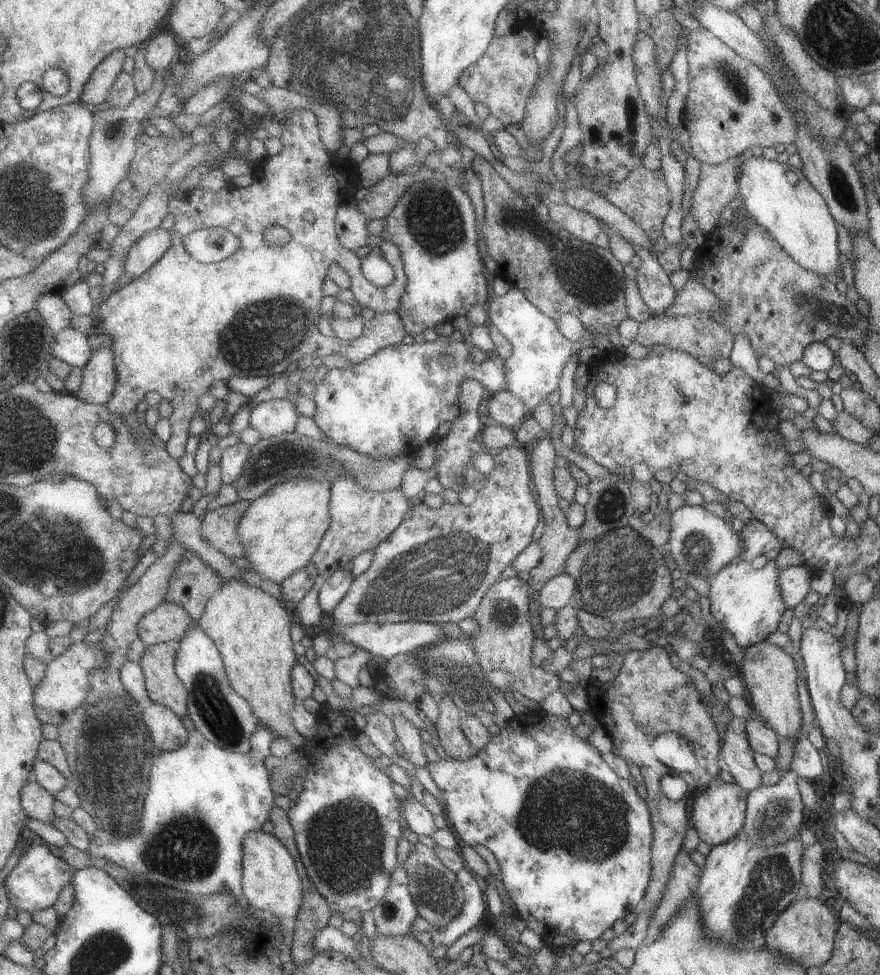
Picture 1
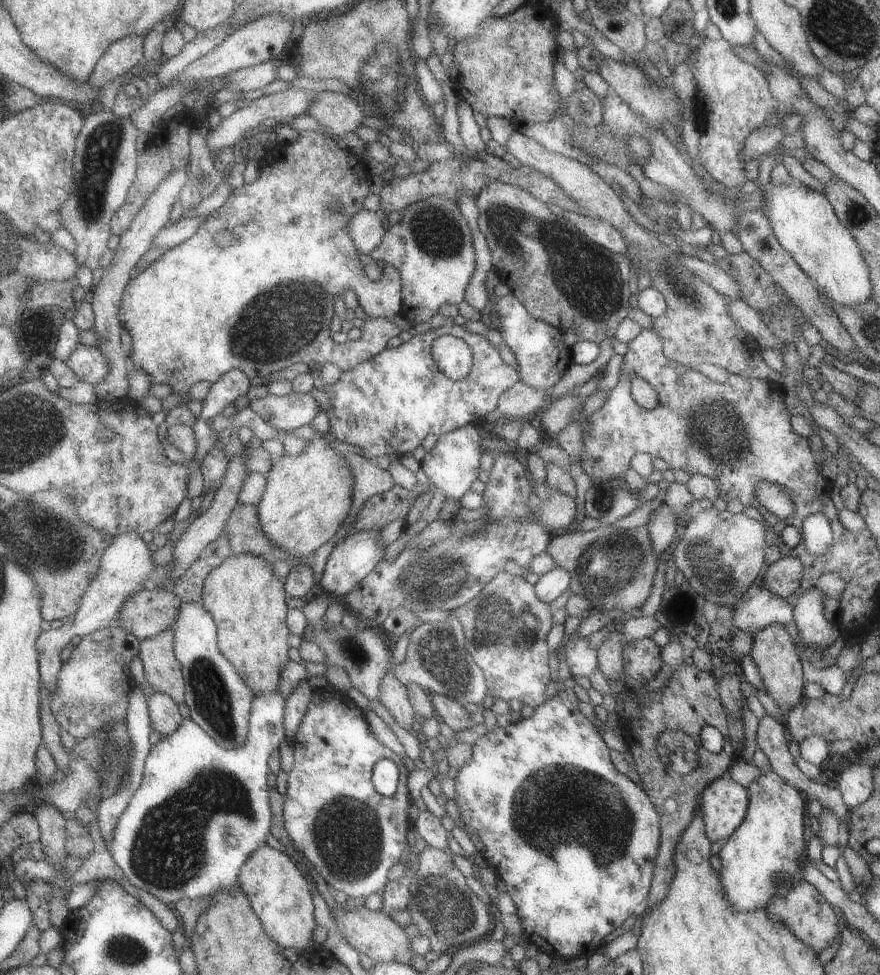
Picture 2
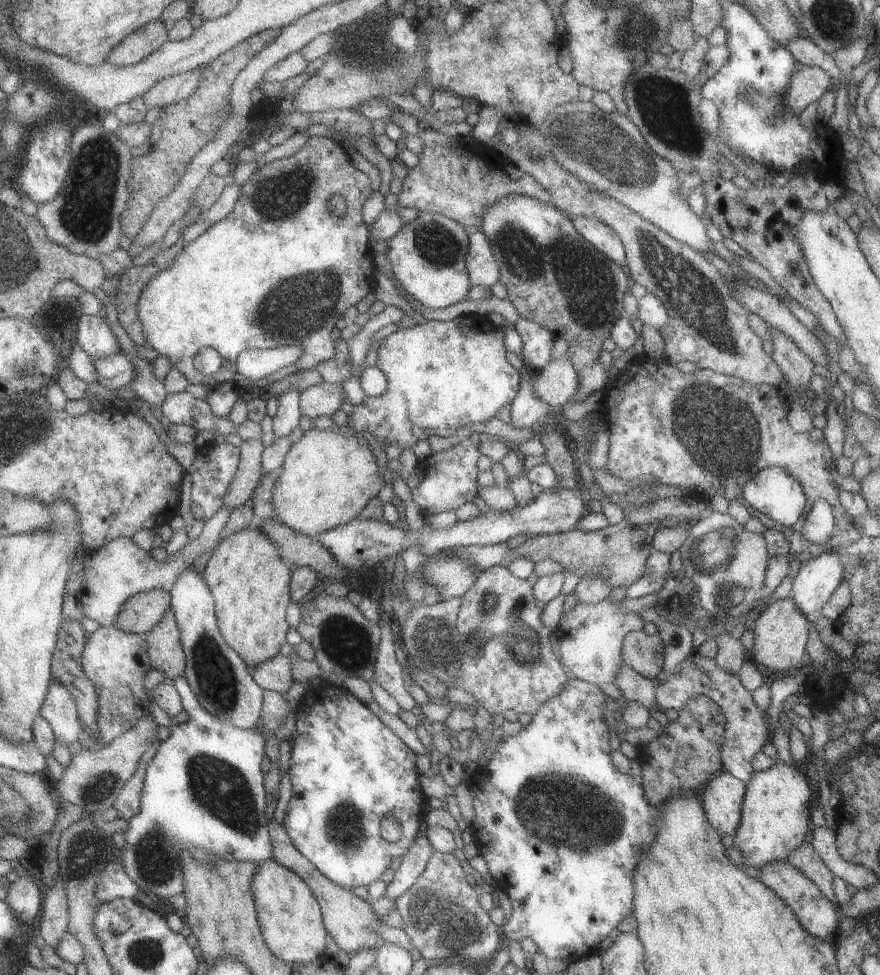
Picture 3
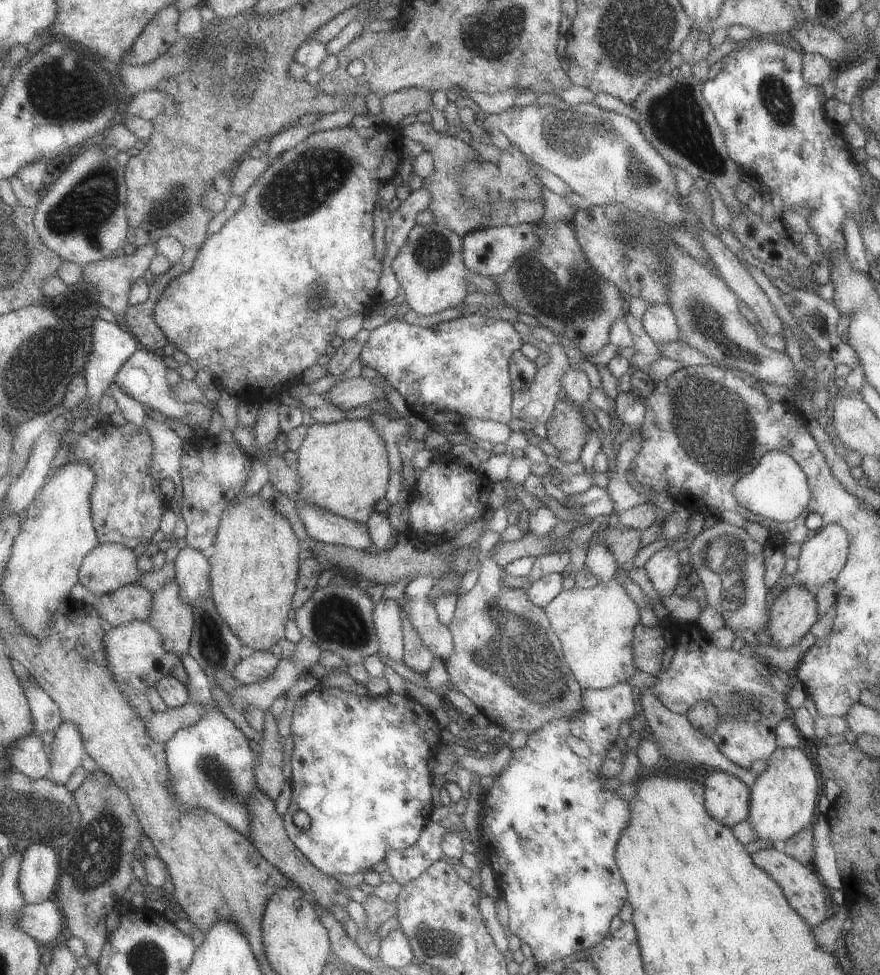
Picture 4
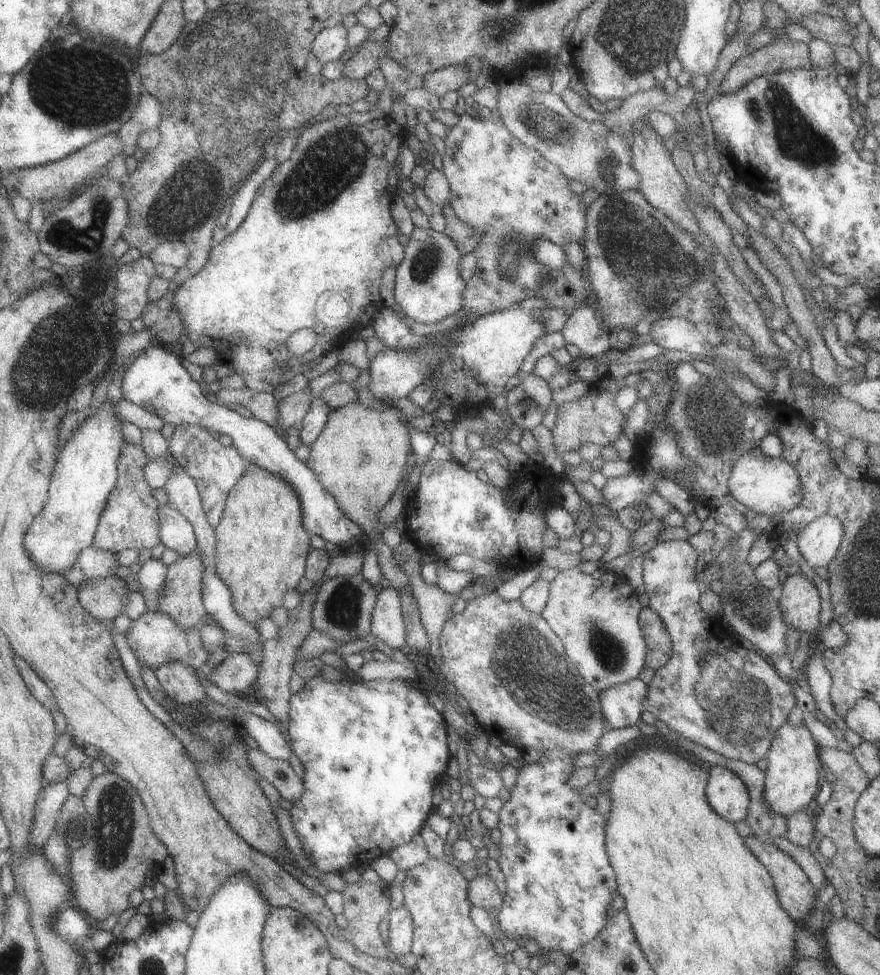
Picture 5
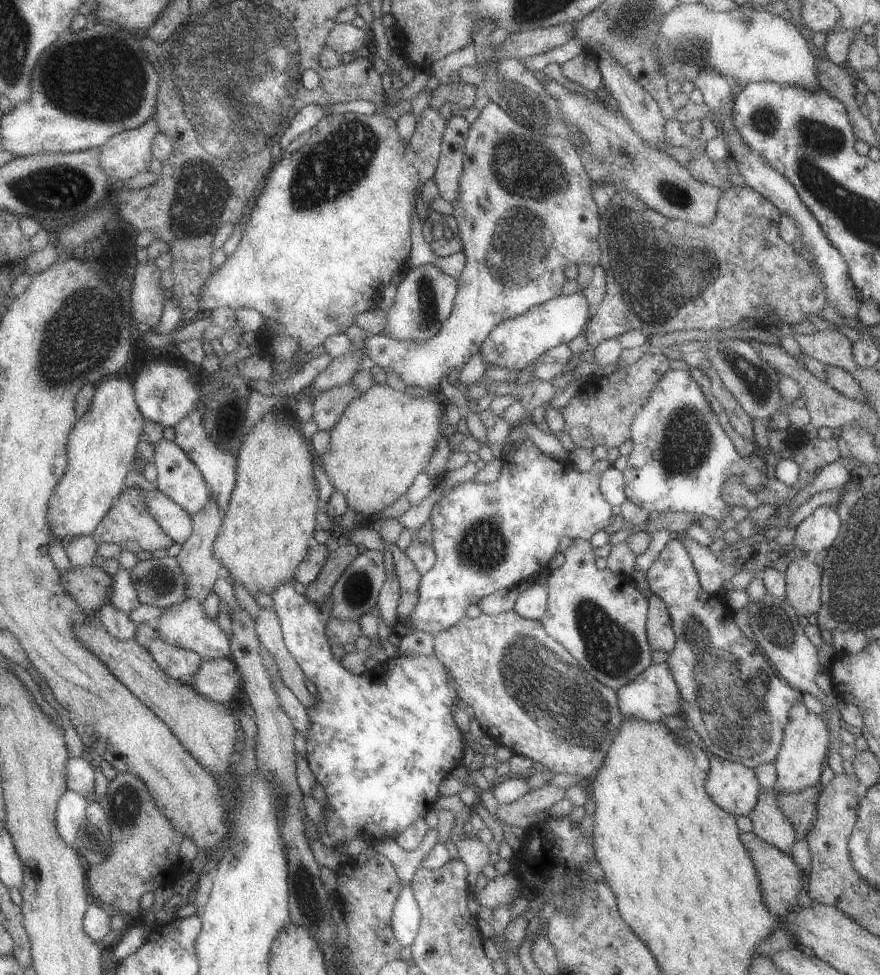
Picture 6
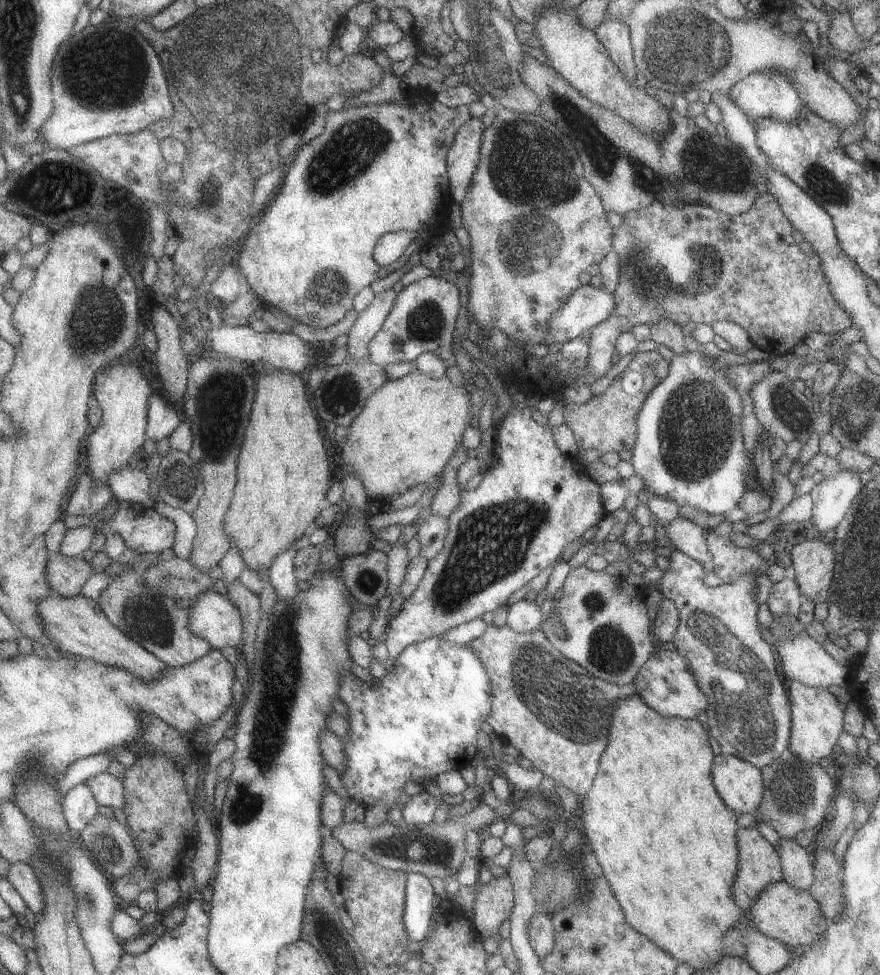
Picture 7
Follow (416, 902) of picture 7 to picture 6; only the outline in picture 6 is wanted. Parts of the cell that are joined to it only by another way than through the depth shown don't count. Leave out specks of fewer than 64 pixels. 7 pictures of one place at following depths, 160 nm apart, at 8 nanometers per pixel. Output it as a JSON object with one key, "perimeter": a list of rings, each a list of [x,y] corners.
{"perimeter":[[[405,885],[397,895],[393,905],[390,925],[401,947],[410,946],[420,923],[420,912],[412,890]]]}

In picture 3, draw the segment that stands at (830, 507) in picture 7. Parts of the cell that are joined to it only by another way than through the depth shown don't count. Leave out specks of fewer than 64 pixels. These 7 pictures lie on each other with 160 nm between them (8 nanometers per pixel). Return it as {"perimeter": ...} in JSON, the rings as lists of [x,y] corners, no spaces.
{"perimeter":[[[833,550],[823,551],[815,557],[809,556],[807,562],[801,562],[789,597],[795,602],[795,608],[805,616],[819,614],[821,607],[842,580],[839,554]]]}

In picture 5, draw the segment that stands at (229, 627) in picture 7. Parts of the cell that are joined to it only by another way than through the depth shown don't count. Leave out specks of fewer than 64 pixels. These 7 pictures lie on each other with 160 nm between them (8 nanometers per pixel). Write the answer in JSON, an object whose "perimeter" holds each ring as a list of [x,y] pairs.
{"perimeter":[[[147,610],[129,623],[124,632],[127,646],[134,652],[138,664],[145,664],[152,671],[158,666],[179,661],[192,669],[197,669],[208,658],[203,650],[199,633],[196,629],[179,630],[177,625],[166,614]]]}

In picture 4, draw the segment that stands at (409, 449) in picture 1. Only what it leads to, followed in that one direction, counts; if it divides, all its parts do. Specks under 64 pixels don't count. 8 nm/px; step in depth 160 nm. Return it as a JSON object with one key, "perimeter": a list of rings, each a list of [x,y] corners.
{"perimeter":[[[478,313],[443,321],[431,327],[411,325],[395,316],[370,330],[367,340],[362,343],[359,358],[361,364],[379,372],[397,390],[410,414],[417,415],[428,424],[450,428],[469,419],[489,419],[507,425],[512,418],[509,359],[512,352],[519,350],[521,343],[519,334],[509,322]]]}

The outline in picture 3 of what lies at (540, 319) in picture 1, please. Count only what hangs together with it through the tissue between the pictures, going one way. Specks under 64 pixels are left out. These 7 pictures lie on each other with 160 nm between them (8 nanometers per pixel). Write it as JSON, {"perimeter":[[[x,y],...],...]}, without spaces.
{"perimeter":[[[517,316],[512,326],[520,334],[521,356],[525,358],[523,365],[540,372],[549,361],[549,350],[553,346],[555,336],[535,322],[525,320],[521,316]]]}

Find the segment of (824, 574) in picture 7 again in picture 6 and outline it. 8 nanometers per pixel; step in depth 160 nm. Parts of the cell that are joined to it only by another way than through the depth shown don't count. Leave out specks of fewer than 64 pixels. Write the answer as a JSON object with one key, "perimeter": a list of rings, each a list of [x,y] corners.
{"perimeter":[[[811,556],[797,557],[791,560],[784,572],[785,600],[794,608],[797,616],[811,616],[820,607],[820,577],[818,569]]]}

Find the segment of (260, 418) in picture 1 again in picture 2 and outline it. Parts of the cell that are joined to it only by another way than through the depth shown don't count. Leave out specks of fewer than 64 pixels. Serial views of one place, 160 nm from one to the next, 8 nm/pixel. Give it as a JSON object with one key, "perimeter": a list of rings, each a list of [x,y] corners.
{"perimeter":[[[293,393],[285,396],[266,395],[251,399],[248,409],[255,412],[266,424],[275,429],[295,430],[304,425],[310,425],[315,414],[320,411],[309,393]]]}

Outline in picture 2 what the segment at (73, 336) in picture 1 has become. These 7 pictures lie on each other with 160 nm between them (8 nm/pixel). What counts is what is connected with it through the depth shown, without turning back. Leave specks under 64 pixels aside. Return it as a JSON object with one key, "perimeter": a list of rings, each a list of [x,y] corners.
{"perimeter":[[[77,344],[64,364],[71,368],[78,381],[91,385],[99,384],[103,378],[109,376],[107,358],[93,346]]]}

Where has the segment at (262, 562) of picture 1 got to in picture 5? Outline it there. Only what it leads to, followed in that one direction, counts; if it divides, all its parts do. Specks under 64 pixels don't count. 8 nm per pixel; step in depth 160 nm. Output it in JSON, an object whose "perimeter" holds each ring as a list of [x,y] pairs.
{"perimeter":[[[355,400],[331,411],[319,436],[308,446],[309,454],[305,464],[320,487],[335,499],[340,512],[365,532],[369,544],[375,550],[380,572],[387,578],[390,587],[400,595],[406,591],[412,596],[411,585],[395,563],[392,549],[383,543],[377,532],[378,512],[391,498],[402,476],[405,457],[410,449],[411,426],[407,418],[403,418],[407,426],[405,428],[390,406],[380,406],[379,410],[369,410]]]}

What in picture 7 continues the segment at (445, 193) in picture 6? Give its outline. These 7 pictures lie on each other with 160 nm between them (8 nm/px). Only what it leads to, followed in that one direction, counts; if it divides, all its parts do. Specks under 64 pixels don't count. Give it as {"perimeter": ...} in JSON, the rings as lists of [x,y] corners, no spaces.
{"perimeter":[[[474,118],[467,119],[456,128],[446,154],[446,177],[452,203],[459,204],[465,198],[478,159],[479,143],[484,128],[479,119]]]}

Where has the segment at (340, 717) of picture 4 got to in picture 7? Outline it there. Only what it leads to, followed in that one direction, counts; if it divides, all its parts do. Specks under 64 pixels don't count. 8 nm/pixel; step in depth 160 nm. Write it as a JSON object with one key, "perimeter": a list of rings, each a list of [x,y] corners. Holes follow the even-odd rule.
{"perimeter":[[[305,537],[301,542],[295,542],[287,550],[279,553],[277,557],[271,563],[268,570],[269,584],[275,591],[276,598],[279,601],[285,601],[291,599],[297,593],[297,583],[293,572],[293,557],[297,552],[297,549],[305,543]],[[431,637],[411,643],[395,658],[392,669],[371,685],[358,679],[353,673],[339,673],[337,697],[348,708],[345,722],[349,732],[339,740],[343,751],[344,767],[338,773],[347,796],[365,810],[384,806],[398,807],[400,811],[410,797],[403,792],[407,780],[423,784],[439,773],[459,771],[470,764],[476,752],[475,739],[478,724],[490,709],[490,682],[483,665],[469,644],[456,645]]]}

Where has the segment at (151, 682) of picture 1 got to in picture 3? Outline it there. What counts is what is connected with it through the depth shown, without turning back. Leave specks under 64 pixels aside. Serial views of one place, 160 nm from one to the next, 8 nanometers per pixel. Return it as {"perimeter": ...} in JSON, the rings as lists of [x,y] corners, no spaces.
{"perimeter":[[[171,606],[159,623],[141,638],[147,642],[147,656],[154,670],[159,670],[168,681],[183,674],[185,654],[179,644],[179,628]]]}

